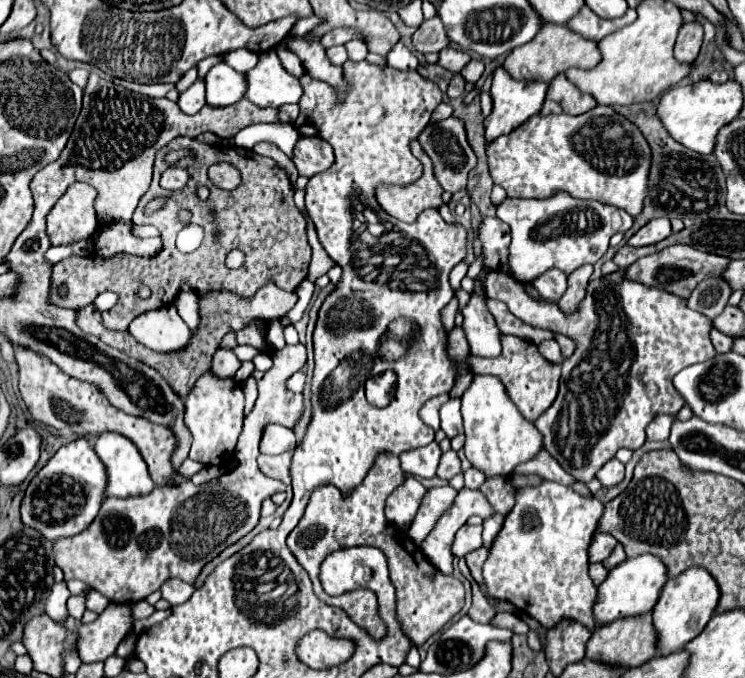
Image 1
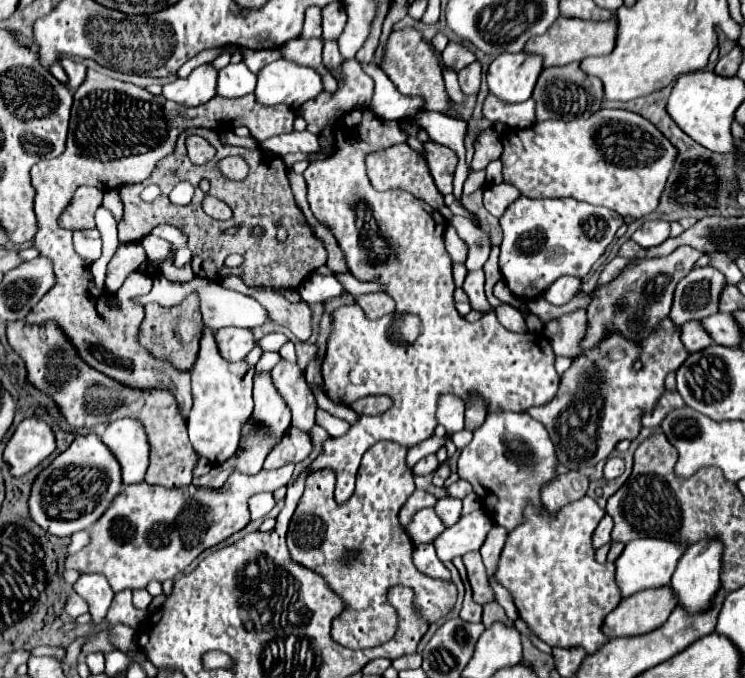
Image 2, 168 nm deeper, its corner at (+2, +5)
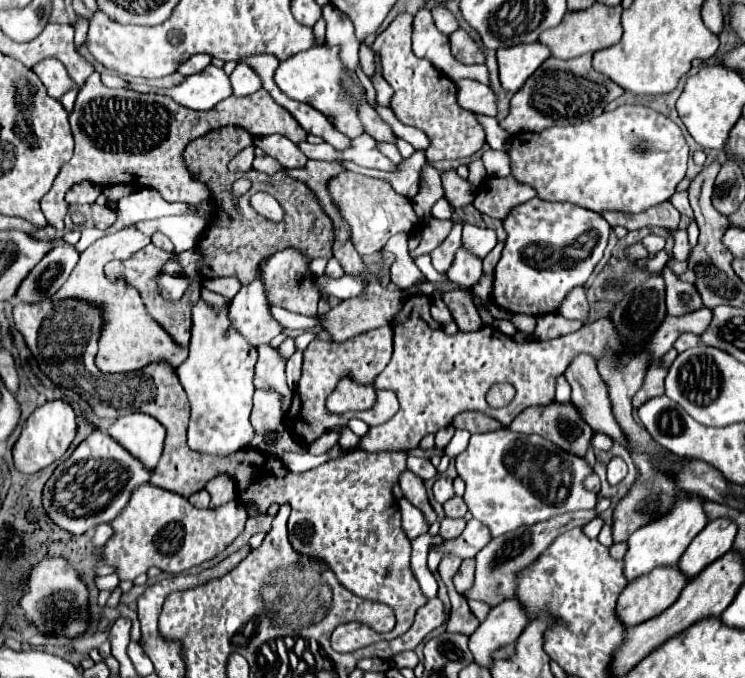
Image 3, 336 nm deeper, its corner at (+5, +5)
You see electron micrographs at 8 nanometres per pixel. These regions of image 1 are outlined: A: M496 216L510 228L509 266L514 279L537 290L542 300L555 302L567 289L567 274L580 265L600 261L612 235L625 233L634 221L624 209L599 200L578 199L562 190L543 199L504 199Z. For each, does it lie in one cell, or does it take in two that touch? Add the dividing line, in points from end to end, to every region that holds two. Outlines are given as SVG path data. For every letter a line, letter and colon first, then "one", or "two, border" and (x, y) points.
A: two, border (566, 274), (553, 266), (539, 273), (526, 284)

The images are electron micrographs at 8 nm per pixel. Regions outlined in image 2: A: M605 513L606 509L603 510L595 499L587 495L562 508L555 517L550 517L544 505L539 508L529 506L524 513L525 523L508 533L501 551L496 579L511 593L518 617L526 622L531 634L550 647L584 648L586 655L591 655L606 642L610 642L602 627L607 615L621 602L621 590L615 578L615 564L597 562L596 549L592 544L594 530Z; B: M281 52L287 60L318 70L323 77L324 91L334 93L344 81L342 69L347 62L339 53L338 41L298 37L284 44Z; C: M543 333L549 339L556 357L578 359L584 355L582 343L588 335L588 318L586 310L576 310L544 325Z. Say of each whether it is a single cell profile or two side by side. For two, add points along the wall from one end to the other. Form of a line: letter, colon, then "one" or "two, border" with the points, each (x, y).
A: one
B: two, border (324, 39), (321, 50), (322, 64), (338, 84)
C: one

